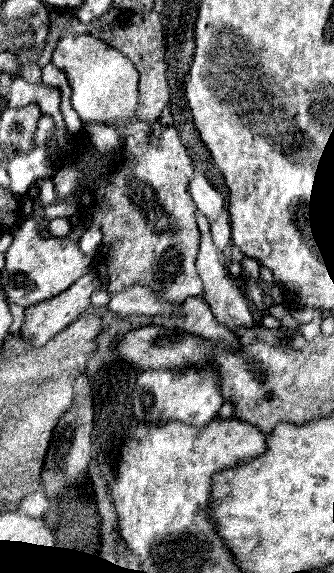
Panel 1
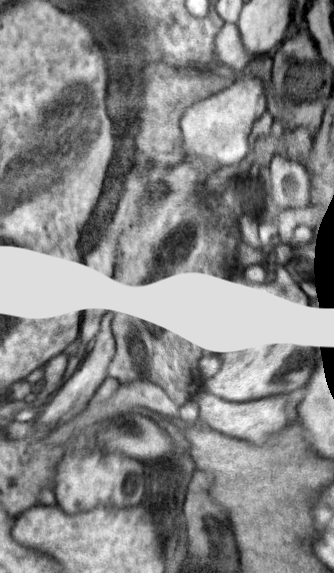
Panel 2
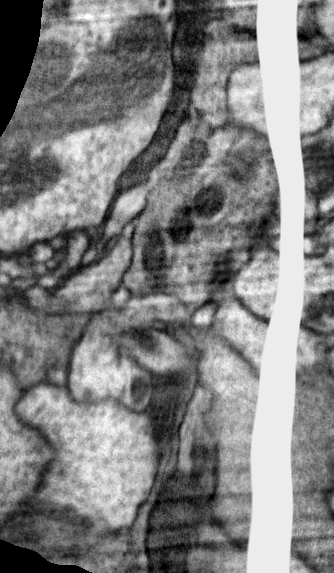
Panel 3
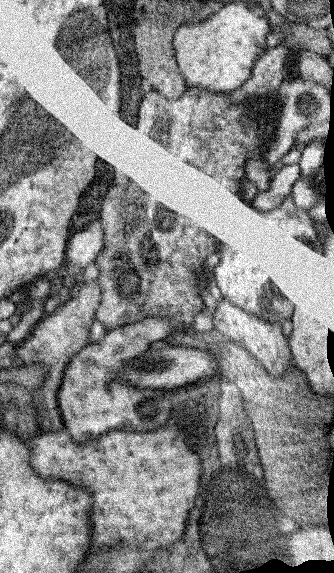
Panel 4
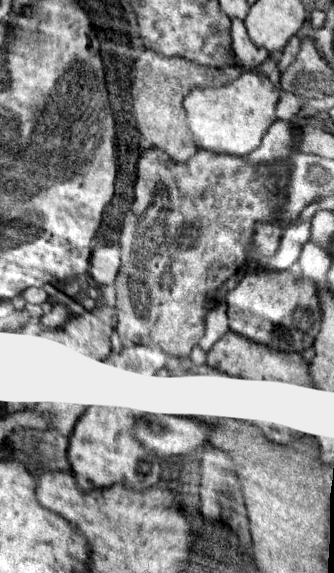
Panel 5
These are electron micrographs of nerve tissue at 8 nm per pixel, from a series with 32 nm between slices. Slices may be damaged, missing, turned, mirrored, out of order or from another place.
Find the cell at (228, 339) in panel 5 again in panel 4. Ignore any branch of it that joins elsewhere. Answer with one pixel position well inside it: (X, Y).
(266, 345)

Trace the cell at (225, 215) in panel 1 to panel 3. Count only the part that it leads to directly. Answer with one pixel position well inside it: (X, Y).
(112, 228)

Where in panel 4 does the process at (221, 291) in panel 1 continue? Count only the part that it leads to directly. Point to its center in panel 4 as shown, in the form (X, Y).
(59, 334)

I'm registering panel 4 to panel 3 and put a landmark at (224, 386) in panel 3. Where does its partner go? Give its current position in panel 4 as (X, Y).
(244, 382)

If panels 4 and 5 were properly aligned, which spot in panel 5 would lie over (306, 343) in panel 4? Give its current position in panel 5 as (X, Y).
(326, 369)

